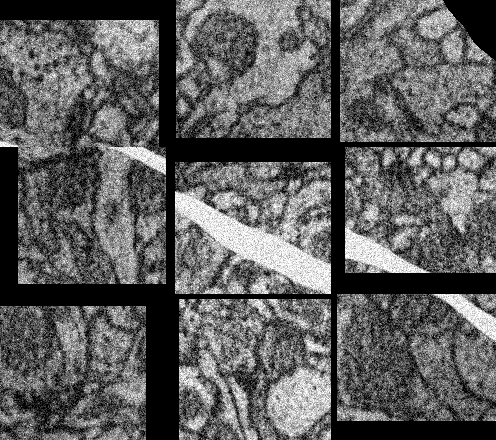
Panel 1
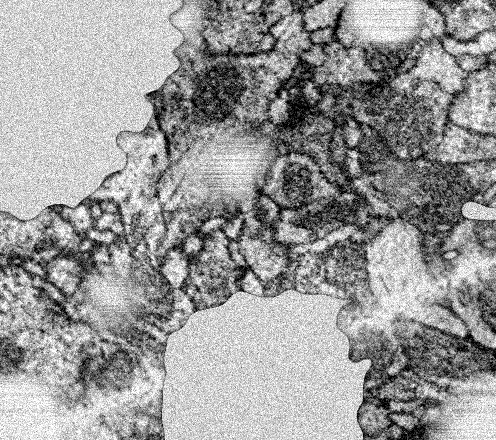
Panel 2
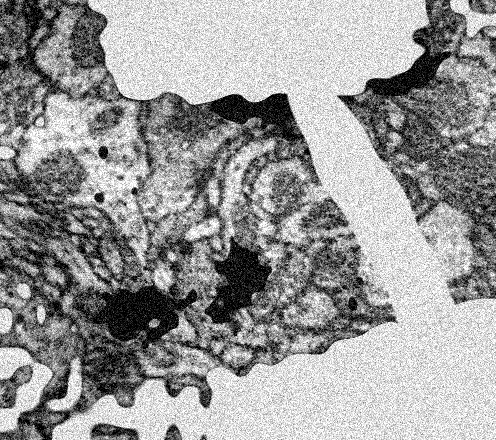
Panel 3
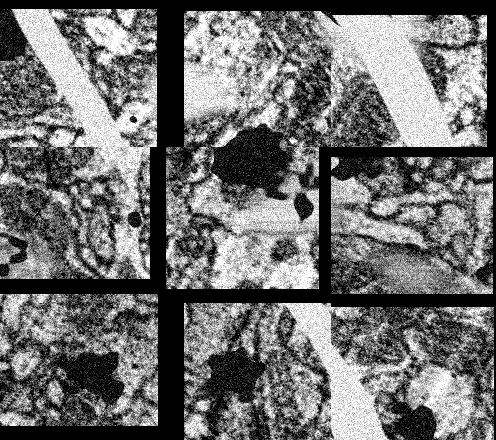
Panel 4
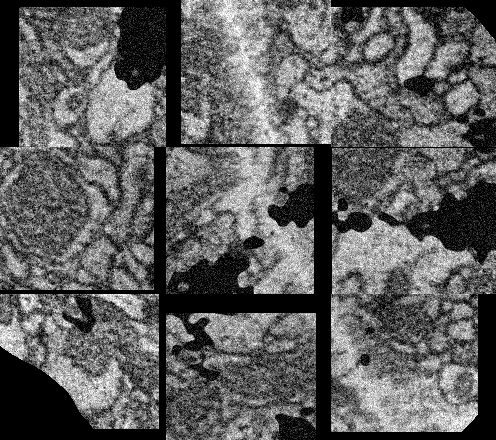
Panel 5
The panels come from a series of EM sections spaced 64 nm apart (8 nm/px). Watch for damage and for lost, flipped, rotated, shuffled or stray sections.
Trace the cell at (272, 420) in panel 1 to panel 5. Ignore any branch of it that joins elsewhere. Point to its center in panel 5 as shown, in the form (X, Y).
(121, 103)

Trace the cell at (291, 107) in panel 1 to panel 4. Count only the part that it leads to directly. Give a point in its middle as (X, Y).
(364, 115)

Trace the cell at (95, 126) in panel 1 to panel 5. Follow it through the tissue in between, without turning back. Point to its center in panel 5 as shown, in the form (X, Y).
(335, 366)

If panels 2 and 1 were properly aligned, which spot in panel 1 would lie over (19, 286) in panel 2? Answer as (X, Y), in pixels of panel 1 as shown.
(76, 81)

